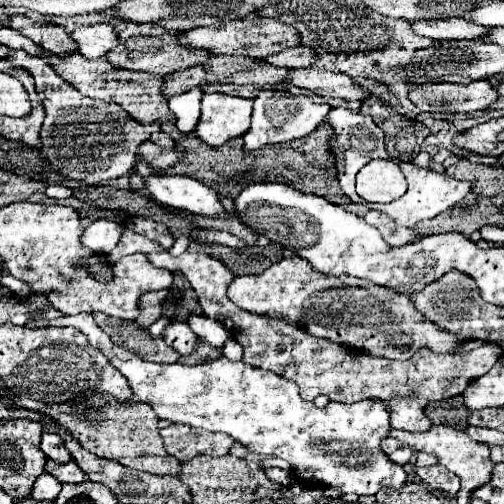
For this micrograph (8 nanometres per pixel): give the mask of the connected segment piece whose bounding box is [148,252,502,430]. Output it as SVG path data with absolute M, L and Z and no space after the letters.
M168 252L150 254L148 258L154 266L168 268L172 272L178 270L188 278L188 282L198 294L198 302L204 314L208 318L222 322L224 328L230 332L230 336L242 344L246 364L294 380L304 400L314 400L316 396L326 394L330 400L336 402L360 402L368 398L386 402L390 414L390 426L398 430L430 428L432 422L424 414L426 404L462 394L466 386L478 376L486 374L502 354L500 346L486 342L480 348L466 354L434 354L424 347L418 349L416 356L408 360L388 360L388 358L368 356L364 352L354 352L350 346L336 344L328 338L316 338L308 334L302 326L286 318L274 318L274 316L240 310L226 296L226 290L234 280L234 272L222 260L216 260L208 254L190 254L190 252L184 252L180 256L170 256Z

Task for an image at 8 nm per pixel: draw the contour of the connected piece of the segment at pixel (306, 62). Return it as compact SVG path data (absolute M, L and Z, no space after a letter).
M298 46L298 48L288 48L286 52L278 52L274 56L264 58L266 62L274 66L286 66L286 68L310 68L316 64L318 56L314 54L312 48L308 46Z

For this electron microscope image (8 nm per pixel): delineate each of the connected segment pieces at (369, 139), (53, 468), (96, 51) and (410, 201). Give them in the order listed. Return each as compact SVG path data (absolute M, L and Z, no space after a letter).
M332 108L330 114L326 116L326 122L332 124L334 128L334 138L332 138L332 152L336 156L336 168L338 168L338 180L342 192L352 200L352 202L364 202L356 192L354 192L354 176L356 172L370 160L374 158L388 158L388 152L384 148L384 132L378 128L372 120L372 116L364 116L360 112L352 112L348 108Z
M48 460L46 472L52 474L58 482L74 482L76 484L76 482L84 482L88 478L74 460L70 460L68 464L58 464L54 460Z
M90 24L90 26L76 26L72 32L72 40L82 56L88 60L100 58L108 54L118 44L118 32L112 24Z
M398 162L398 166L408 180L408 190L402 198L390 202L388 206L378 206L378 210L386 212L398 226L414 226L420 220L434 218L452 208L454 204L458 204L462 198L466 198L466 194L472 192L472 184L468 180L456 180L452 176L446 176L446 172L422 168L414 162Z

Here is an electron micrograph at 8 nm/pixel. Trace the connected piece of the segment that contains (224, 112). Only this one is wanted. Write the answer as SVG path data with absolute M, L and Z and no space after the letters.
M204 94L202 116L196 126L196 136L210 146L222 146L236 136L244 136L250 128L252 98L228 94Z

